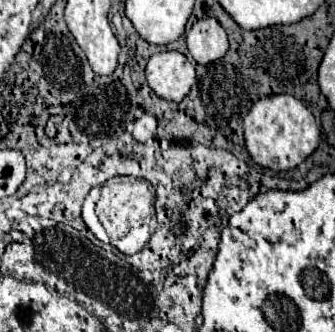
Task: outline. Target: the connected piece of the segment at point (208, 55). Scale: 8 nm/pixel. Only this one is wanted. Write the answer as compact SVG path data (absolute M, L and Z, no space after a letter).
M204 18L186 34L186 44L198 64L212 64L228 52L228 38L224 28L212 18Z

